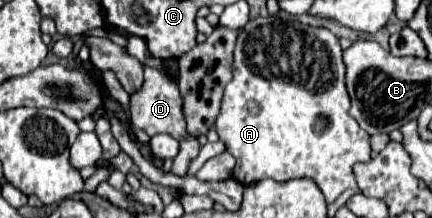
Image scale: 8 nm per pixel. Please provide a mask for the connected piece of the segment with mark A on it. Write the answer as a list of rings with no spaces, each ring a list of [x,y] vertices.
[[[279,16],[253,18],[247,22],[237,38],[233,80],[225,88],[221,114],[217,118],[219,138],[225,142],[227,152],[237,158],[233,170],[235,180],[247,186],[263,178],[277,182],[309,178],[319,186],[327,202],[335,202],[347,188],[357,188],[353,166],[367,162],[371,148],[369,134],[349,116],[351,100],[345,88],[343,68],[339,38],[327,28],[305,26],[299,20],[293,20],[291,28],[291,24]]]

